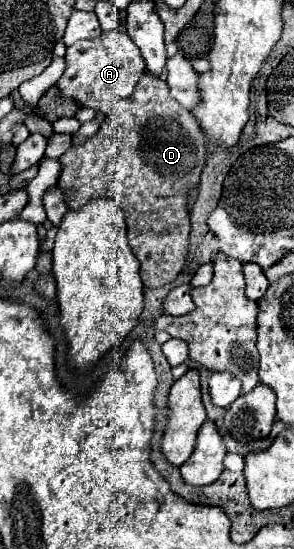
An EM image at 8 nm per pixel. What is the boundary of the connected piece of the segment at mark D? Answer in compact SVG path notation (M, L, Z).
M146 72L138 82L136 92L114 104L112 114L104 118L94 138L82 146L72 146L64 156L60 156L64 168L58 178L58 188L66 190L66 206L70 210L80 210L94 198L118 200L122 212L126 214L130 248L140 260L142 282L146 288L158 288L170 284L186 264L190 234L188 200L200 182L200 174L206 166L206 152L208 140L204 140L204 132L200 132L198 120L170 96L166 80Z

